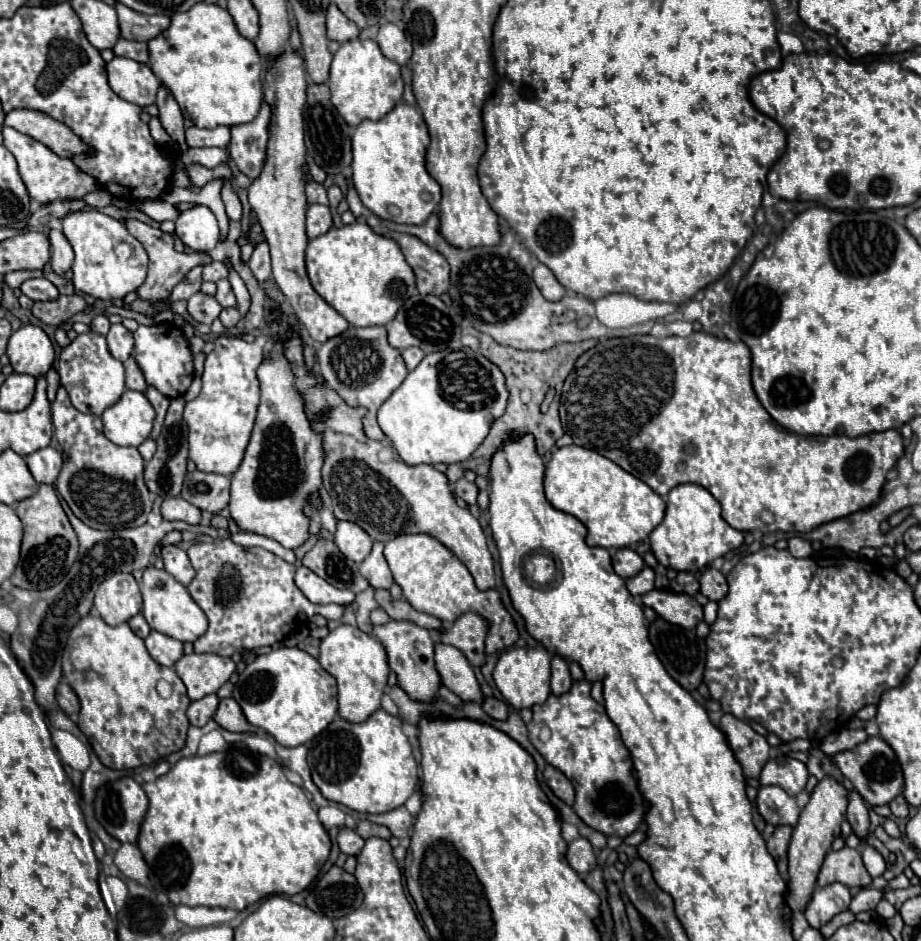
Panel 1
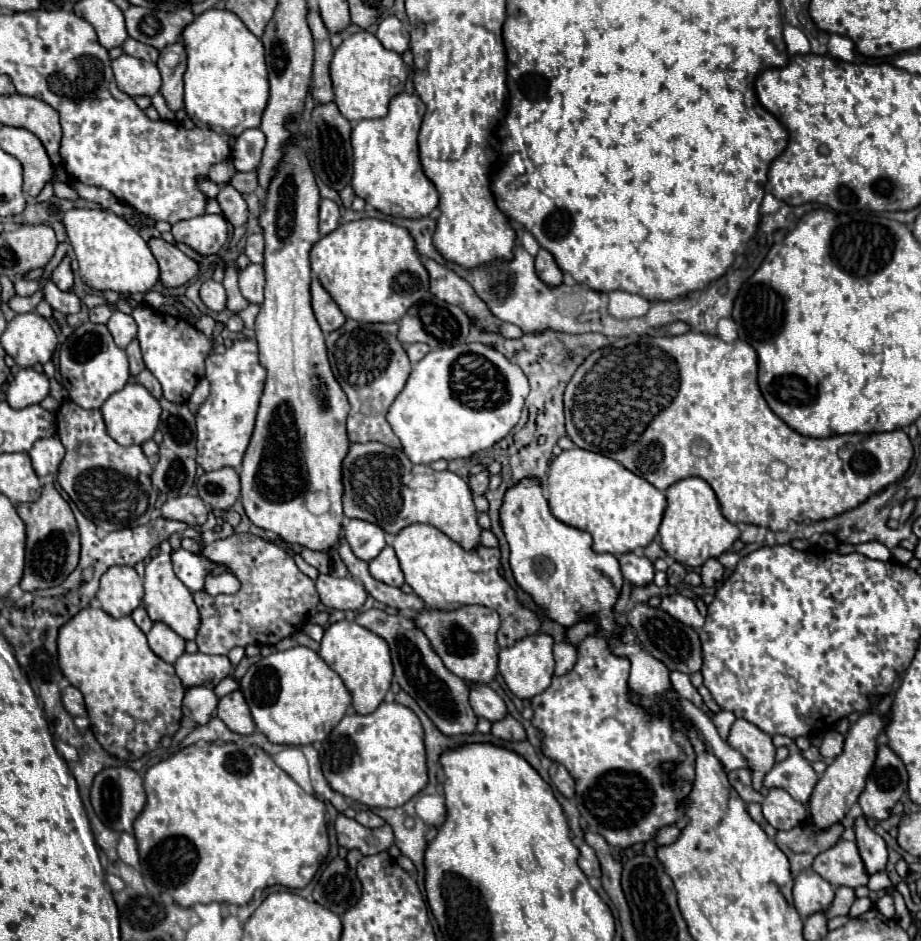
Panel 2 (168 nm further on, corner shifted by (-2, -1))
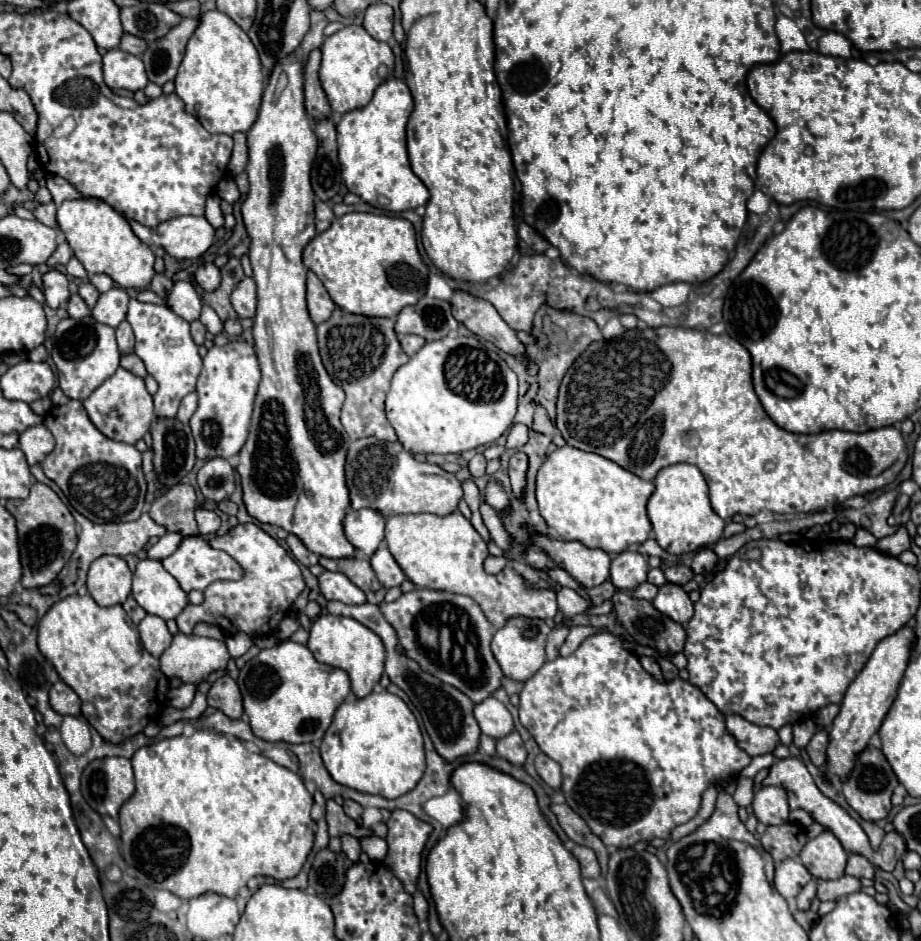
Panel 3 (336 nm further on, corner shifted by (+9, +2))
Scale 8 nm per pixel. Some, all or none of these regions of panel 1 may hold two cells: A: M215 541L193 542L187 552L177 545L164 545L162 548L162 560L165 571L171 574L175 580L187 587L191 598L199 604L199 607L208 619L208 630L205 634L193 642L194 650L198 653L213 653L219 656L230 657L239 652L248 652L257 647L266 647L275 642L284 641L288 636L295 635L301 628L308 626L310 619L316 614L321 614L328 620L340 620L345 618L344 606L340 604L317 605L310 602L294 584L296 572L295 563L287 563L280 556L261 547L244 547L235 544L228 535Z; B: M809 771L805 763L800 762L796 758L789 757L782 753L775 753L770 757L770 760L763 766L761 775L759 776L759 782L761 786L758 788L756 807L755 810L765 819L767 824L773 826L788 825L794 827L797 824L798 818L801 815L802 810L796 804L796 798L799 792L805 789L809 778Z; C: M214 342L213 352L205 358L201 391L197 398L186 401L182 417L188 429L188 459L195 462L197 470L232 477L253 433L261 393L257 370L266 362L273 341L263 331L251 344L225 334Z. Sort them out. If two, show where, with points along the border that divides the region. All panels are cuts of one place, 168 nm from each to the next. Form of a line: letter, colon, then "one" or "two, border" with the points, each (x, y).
A: two, border (187, 552), (186, 555), (195, 572), (187, 586)
B: two, border (761, 785), (778, 785), (794, 797)
C: one

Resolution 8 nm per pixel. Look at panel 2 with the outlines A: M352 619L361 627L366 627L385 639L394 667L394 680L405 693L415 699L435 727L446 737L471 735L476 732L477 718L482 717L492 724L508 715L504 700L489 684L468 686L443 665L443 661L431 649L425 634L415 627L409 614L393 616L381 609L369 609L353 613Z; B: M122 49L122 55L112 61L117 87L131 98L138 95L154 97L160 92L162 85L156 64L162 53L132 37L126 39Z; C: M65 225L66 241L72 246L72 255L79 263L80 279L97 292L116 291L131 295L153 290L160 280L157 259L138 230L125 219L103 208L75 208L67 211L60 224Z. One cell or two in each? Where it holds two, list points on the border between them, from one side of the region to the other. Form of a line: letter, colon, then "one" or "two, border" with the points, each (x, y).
A: two, border (469, 686), (469, 704), (478, 717)
B: two, border (124, 52), (140, 58), (155, 63)
C: one

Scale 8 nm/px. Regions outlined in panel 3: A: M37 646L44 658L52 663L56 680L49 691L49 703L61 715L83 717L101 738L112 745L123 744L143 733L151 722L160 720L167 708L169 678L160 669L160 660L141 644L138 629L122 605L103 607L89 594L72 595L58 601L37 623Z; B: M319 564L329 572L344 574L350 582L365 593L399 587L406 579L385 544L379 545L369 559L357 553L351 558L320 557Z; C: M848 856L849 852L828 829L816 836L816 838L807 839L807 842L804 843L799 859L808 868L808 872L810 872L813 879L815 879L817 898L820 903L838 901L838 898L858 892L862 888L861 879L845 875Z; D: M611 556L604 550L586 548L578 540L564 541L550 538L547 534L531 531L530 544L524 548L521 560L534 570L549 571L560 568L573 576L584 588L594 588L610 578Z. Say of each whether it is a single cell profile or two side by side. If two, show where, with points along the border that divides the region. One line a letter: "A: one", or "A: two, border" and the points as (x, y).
A: two, border (56, 678), (60, 678), (78, 696), (80, 713), (82, 715)
B: two, border (369, 559), (369, 565), (375, 573), (375, 577), (384, 588)
C: two, border (844, 875), (836, 879), (815, 879)
D: one

